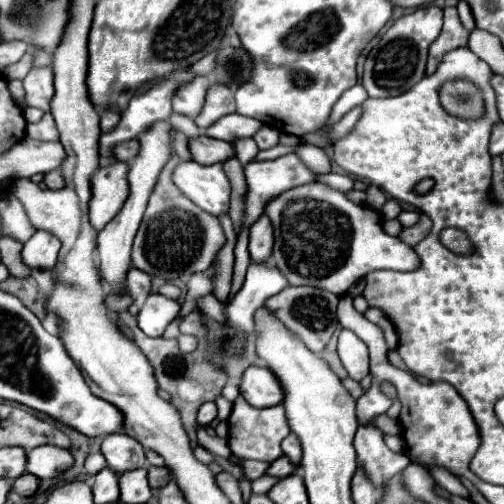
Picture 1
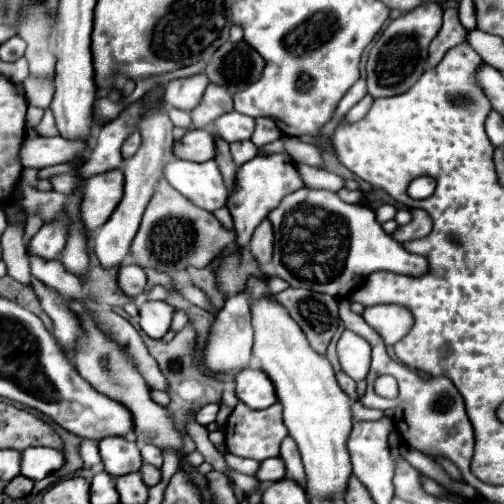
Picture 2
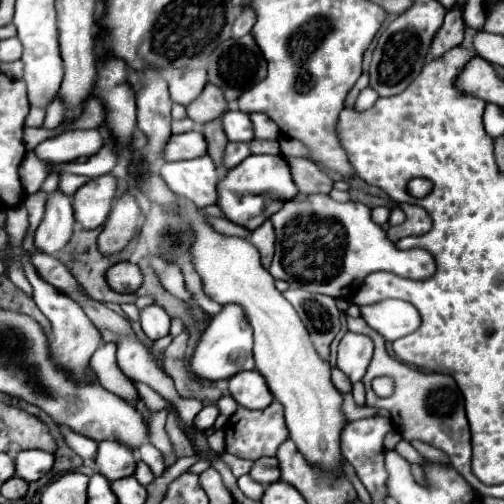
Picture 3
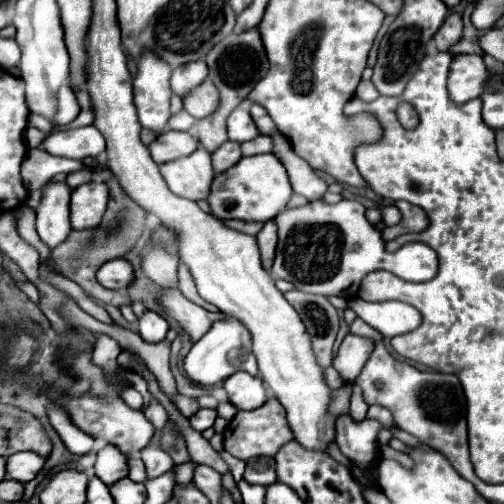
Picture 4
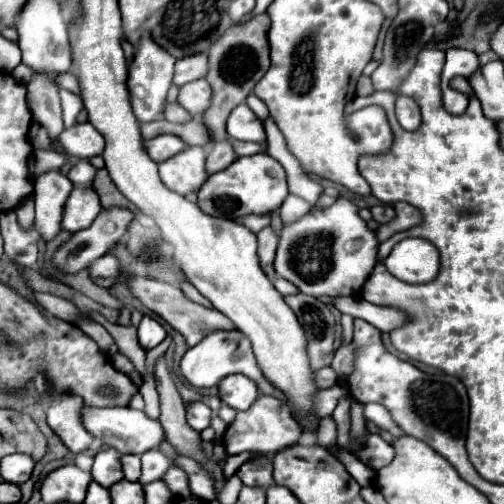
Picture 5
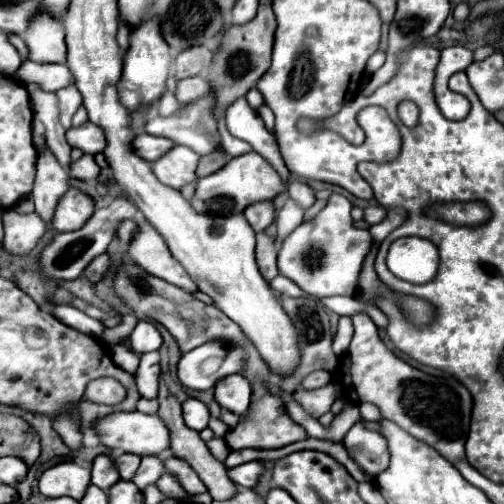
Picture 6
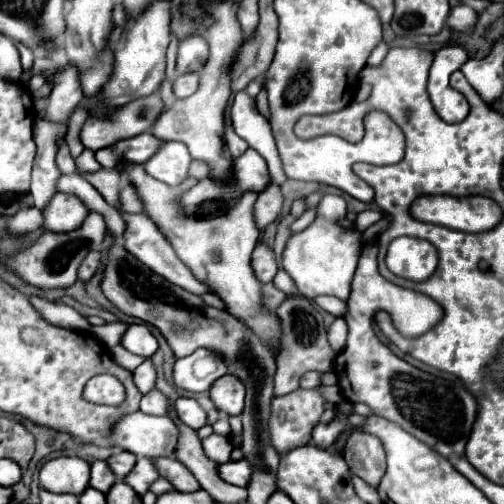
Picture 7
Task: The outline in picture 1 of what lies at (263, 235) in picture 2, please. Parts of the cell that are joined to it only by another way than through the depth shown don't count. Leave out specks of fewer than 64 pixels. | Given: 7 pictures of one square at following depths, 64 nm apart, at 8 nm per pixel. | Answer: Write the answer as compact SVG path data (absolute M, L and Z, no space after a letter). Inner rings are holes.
M262 214L252 226L250 226L250 242L248 242L248 252L254 262L266 262L272 254L272 224L266 214Z

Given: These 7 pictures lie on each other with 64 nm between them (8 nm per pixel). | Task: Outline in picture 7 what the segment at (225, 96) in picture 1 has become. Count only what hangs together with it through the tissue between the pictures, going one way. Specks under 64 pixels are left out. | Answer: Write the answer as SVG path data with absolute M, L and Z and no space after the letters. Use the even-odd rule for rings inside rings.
M182 74L174 80L174 94L176 98L188 98L198 90L200 84L200 76L198 74Z

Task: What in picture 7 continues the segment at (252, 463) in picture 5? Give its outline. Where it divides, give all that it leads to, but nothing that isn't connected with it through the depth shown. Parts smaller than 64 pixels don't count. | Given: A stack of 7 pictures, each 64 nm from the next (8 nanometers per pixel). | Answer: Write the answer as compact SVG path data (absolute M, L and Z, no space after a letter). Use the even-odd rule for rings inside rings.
M246 460L220 464L218 470L220 470L220 476L222 476L226 482L236 484L236 486L246 486L246 484L250 482L250 476L252 476L252 466L250 466Z

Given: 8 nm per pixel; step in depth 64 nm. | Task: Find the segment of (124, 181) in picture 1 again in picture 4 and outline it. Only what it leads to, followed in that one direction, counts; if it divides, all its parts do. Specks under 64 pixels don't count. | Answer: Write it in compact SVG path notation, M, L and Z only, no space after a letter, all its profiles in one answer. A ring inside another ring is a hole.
M88 182L78 186L72 192L70 202L70 220L74 230L90 230L96 228L102 220L102 214L106 212L108 204L108 186L104 182Z

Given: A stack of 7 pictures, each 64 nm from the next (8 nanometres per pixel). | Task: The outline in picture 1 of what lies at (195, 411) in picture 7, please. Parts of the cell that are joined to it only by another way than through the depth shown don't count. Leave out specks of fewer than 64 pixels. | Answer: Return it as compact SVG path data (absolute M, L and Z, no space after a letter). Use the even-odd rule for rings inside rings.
M204 402L198 410L198 424L208 426L216 418L216 404L214 402Z

